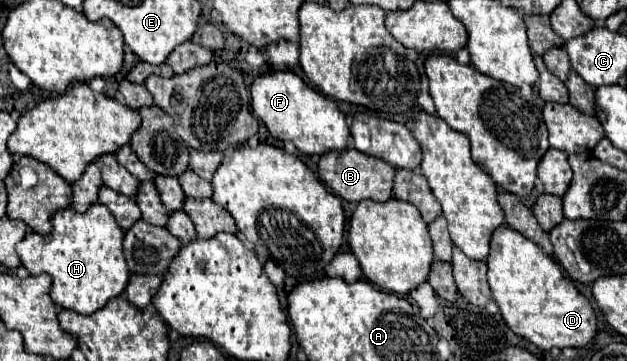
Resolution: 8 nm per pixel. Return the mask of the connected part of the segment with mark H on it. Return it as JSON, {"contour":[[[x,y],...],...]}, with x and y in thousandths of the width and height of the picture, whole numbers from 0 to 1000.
{"contour":[[[144,565],[134,593],[102,576],[83,593],[86,637],[73,654],[45,643],[32,676],[26,676],[29,715],[48,759],[80,759],[83,798],[80,825],[108,859],[128,870],[147,870],[159,859],[175,825],[188,820],[204,781],[204,737],[195,704],[198,637],[179,609],[179,593],[166,565]]]}

